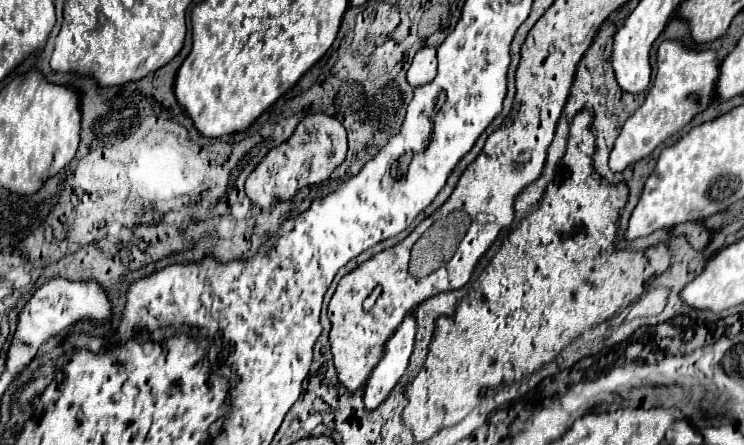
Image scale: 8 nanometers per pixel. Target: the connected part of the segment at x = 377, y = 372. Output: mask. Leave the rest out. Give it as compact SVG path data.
M406 315L402 325L388 341L384 357L380 359L380 363L376 365L364 387L364 405L368 411L380 407L380 403L388 397L388 393L404 375L408 367L408 359L412 355L414 335L416 335L416 321L412 315Z

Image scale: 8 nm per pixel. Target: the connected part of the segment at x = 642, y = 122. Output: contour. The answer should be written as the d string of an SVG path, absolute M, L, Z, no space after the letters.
M662 41L656 51L656 79L646 101L624 123L610 153L610 169L624 171L628 165L648 157L660 143L682 131L694 115L702 113L714 97L718 59L714 51L690 51L680 41Z

